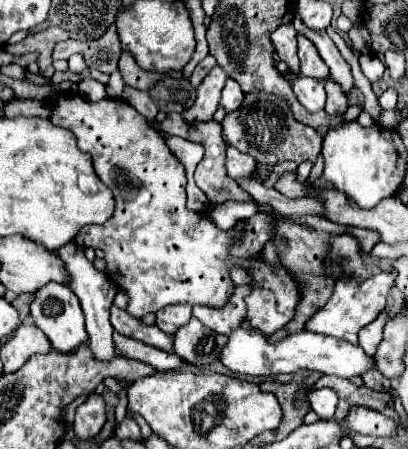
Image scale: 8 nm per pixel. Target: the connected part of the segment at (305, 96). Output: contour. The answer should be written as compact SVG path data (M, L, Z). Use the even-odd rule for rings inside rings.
M296 74L292 80L292 92L298 98L298 102L308 110L308 112L318 112L324 110L326 102L326 92L324 92L324 82L316 82L314 78L308 78L304 74Z

